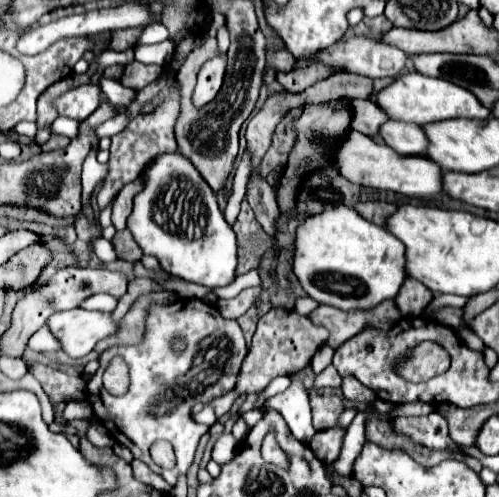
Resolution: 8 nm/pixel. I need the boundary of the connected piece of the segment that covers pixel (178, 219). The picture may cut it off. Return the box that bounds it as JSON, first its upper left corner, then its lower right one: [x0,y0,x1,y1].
[127,152,237,288]

